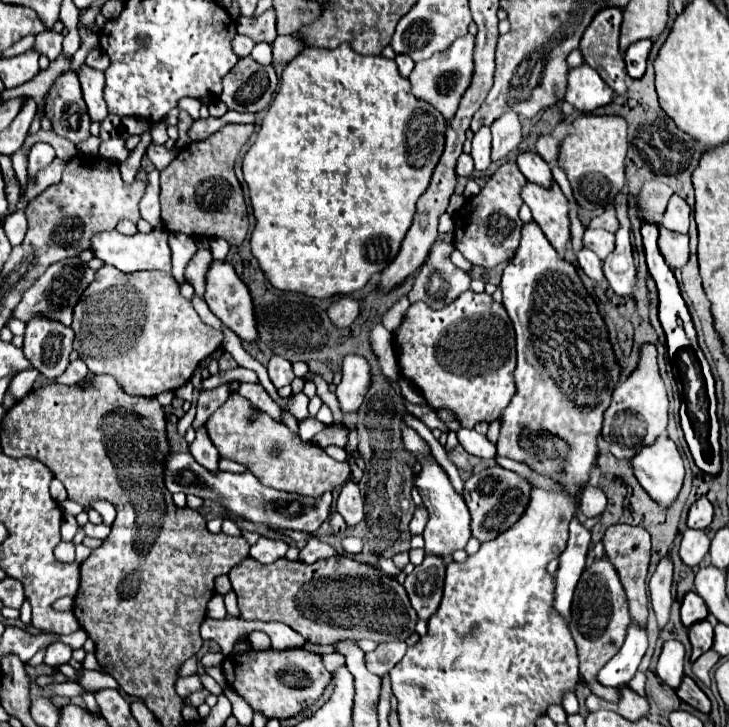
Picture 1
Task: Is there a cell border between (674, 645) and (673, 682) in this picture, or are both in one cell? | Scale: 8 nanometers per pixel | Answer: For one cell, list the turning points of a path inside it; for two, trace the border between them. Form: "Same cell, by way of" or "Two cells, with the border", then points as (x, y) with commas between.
Same cell, by way of (670, 664)

